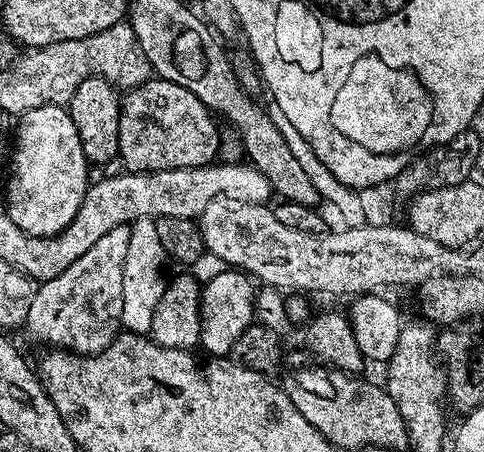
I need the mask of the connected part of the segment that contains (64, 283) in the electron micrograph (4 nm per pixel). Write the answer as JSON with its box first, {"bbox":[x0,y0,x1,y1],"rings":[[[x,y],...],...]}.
{"bbox":[24,226,132,355],"rings":[[[132,226],[111,229],[83,257],[53,280],[37,288],[24,330],[29,330],[50,348],[64,349],[75,355],[94,355],[111,345],[122,330],[123,265],[127,261],[127,245],[131,245]]]}

